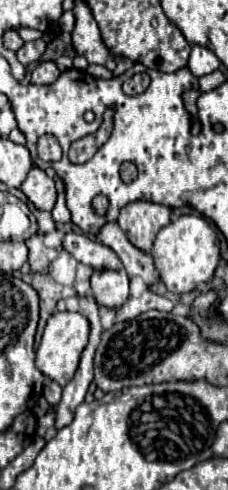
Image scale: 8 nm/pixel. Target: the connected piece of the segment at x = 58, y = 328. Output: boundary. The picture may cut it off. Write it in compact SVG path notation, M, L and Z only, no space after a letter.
M56 312L48 324L46 324L46 330L42 334L42 342L36 350L36 366L38 370L52 378L54 382L58 382L60 386L66 386L74 372L78 370L78 364L80 364L80 356L84 352L84 348L88 346L88 336L90 336L90 324L88 320L78 314L78 312Z

